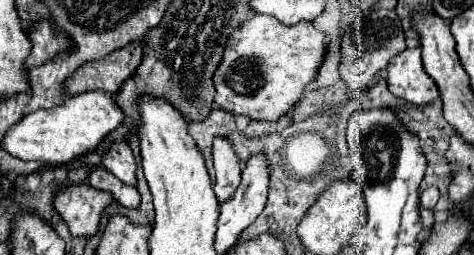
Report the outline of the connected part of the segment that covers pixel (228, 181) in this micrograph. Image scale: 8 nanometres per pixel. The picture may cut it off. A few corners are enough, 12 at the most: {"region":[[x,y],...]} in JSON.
{"region":[[231,138],[213,140],[215,194],[225,202],[241,182]]}

